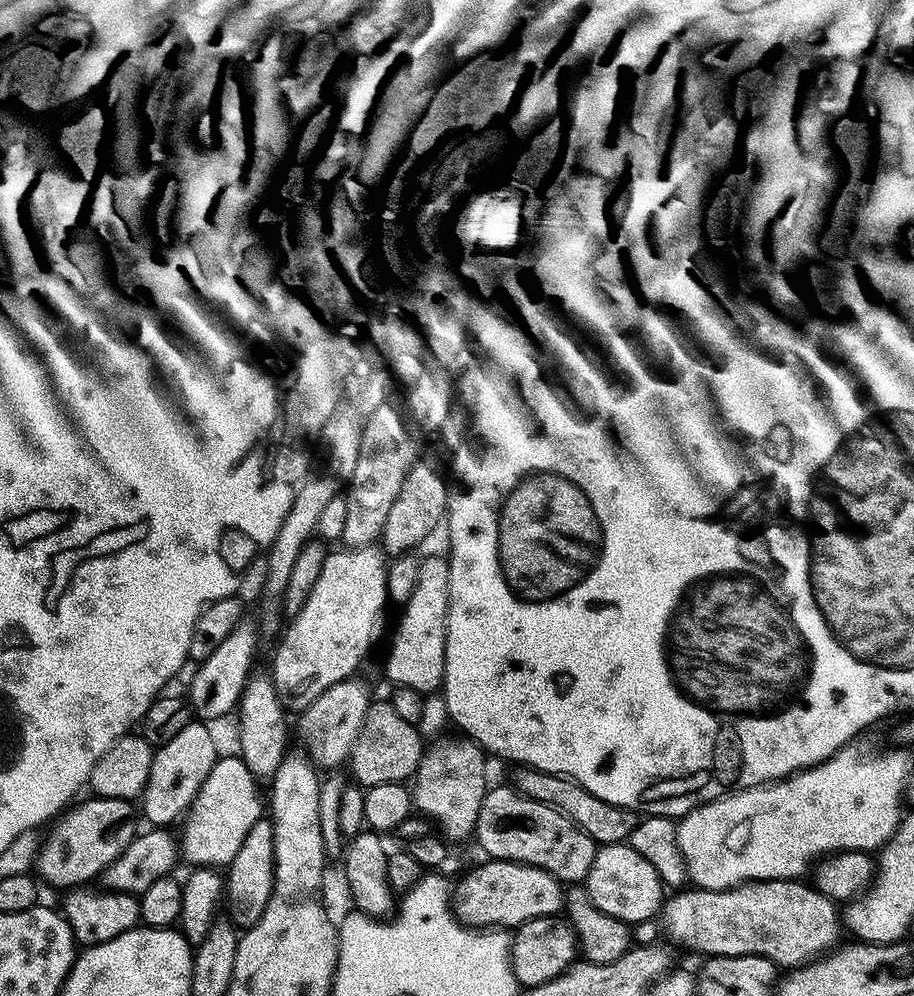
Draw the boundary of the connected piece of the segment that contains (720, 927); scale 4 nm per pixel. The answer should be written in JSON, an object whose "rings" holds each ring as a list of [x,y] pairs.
{"rings":[[[799,879],[752,880],[749,884],[740,884],[737,888],[726,890],[706,890],[697,887],[693,887],[692,892],[680,890],[663,901],[658,920],[662,925],[663,935],[668,935],[667,939],[673,945],[685,944],[696,952],[704,952],[705,957],[754,954],[773,960],[784,970],[799,968],[800,965],[817,959],[821,954],[832,952],[842,940],[842,916],[837,905],[821,892],[817,892],[811,883],[800,883],[804,882]]]}

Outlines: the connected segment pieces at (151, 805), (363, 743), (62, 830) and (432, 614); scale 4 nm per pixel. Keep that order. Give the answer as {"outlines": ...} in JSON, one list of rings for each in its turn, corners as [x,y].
{"outlines":[[[[190,722],[170,738],[170,742],[159,745],[155,749],[150,766],[150,778],[144,787],[142,803],[144,816],[152,826],[168,826],[171,820],[179,821],[192,805],[193,798],[198,794],[202,782],[216,765],[218,751],[216,740],[207,723]]],[[[387,699],[369,703],[366,714],[362,718],[362,726],[358,730],[358,738],[352,747],[350,765],[355,783],[365,789],[374,786],[386,786],[386,782],[395,784],[415,777],[416,767],[424,754],[426,744],[415,724],[404,721],[394,711],[394,706]]],[[[101,796],[87,799],[81,804],[73,803],[51,825],[52,833],[43,837],[34,872],[45,885],[72,890],[87,885],[87,880],[95,881],[138,835],[136,816],[132,813],[133,801]]],[[[443,555],[423,557],[418,580],[414,582],[414,594],[410,594],[408,601],[402,605],[401,612],[404,613],[396,624],[396,633],[388,648],[388,661],[384,664],[384,672],[393,680],[391,683],[395,687],[432,694],[443,685],[449,586],[447,559]]]]}

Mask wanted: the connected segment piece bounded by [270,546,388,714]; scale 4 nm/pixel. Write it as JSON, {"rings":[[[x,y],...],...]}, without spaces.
{"rings":[[[376,546],[345,547],[343,551],[329,551],[322,566],[322,574],[318,574],[318,582],[314,582],[314,590],[310,590],[310,596],[306,598],[298,614],[287,621],[288,629],[272,656],[272,685],[276,687],[280,702],[289,713],[303,712],[310,706],[310,702],[314,702],[314,698],[318,698],[318,694],[330,690],[330,686],[349,679],[355,673],[352,671],[363,662],[364,655],[368,652],[368,643],[372,640],[372,631],[376,628],[376,619],[388,600],[385,553]]]}

